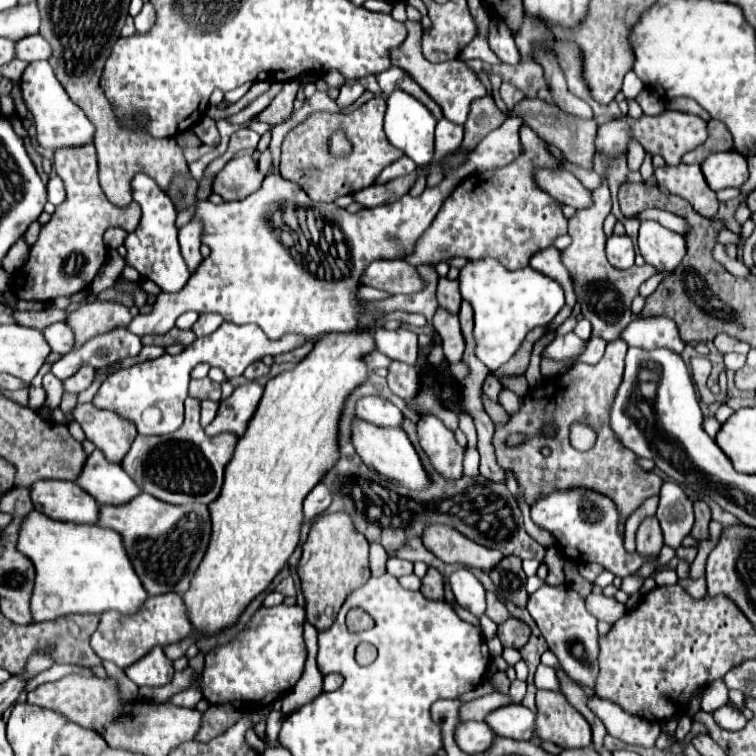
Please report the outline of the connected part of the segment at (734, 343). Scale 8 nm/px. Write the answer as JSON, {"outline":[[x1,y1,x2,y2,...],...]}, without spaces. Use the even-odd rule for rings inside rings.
{"outline":[[718,334,718,336,714,338,714,346,716,346,722,354,726,354,726,352,748,354,748,350,750,350,750,344,748,344,748,342,742,342,742,340,738,340,738,338,730,338,728,334]]}

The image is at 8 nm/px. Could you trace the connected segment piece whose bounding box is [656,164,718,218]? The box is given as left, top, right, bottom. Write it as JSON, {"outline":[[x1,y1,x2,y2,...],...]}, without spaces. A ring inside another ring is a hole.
{"outline":[[678,164,678,166,656,168,656,180,660,188,688,200,698,214,706,218,712,218,716,214,718,198,706,184,698,164]]}

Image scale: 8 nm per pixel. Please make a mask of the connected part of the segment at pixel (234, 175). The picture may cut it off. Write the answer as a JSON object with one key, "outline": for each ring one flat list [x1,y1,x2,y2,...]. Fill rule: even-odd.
{"outline":[[252,156,230,160,214,180,214,192,224,200,242,200,260,188,264,174,254,166]]}

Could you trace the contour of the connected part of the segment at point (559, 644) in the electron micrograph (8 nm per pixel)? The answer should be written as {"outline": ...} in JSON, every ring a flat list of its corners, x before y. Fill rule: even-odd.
{"outline":[[544,584,540,590,530,594,526,608,534,622,538,624,542,636,546,638,548,648,558,658,560,668,576,682,582,682,588,688,592,688,598,676,598,632,596,632,598,620,586,610,584,598,568,584,560,586]]}

